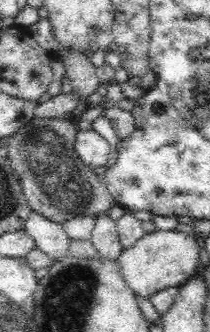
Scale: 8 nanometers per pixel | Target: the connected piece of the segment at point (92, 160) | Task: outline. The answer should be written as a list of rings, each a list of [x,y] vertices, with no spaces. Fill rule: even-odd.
[[[93,128],[77,132],[75,149],[78,158],[93,169],[97,166],[105,166],[110,158],[110,143]]]

